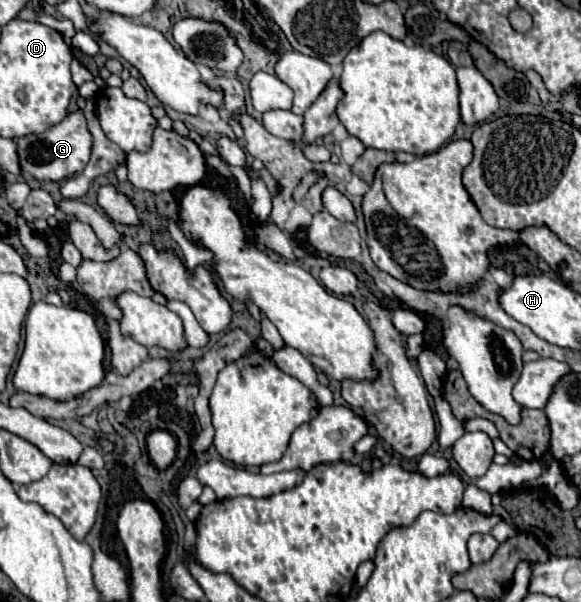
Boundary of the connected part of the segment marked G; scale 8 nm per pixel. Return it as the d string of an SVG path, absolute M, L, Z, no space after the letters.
M82 110L70 112L60 124L54 128L42 132L42 134L28 134L16 140L18 146L18 158L20 158L20 170L24 176L36 180L36 182L58 182L66 176L80 174L84 166L90 160L92 152L92 134L86 126L86 118Z

